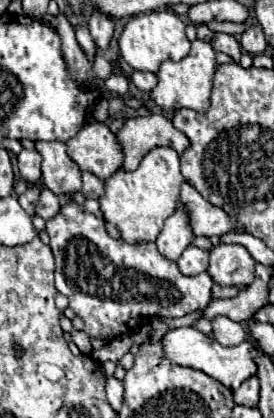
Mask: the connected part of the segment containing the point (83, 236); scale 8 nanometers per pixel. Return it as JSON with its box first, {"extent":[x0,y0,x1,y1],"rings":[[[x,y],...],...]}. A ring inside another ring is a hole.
{"extent":[46,203,214,341],"rings":[[[64,203],[64,207],[60,207],[60,215],[46,221],[46,233],[50,235],[50,249],[56,259],[56,289],[70,299],[70,309],[84,321],[84,333],[90,339],[110,341],[114,337],[132,333],[138,325],[152,317],[184,317],[196,309],[202,309],[210,301],[214,283],[208,271],[186,277],[178,271],[174,261],[160,255],[156,243],[130,245],[124,239],[112,239],[102,221],[92,213],[86,213],[82,205]]]}

